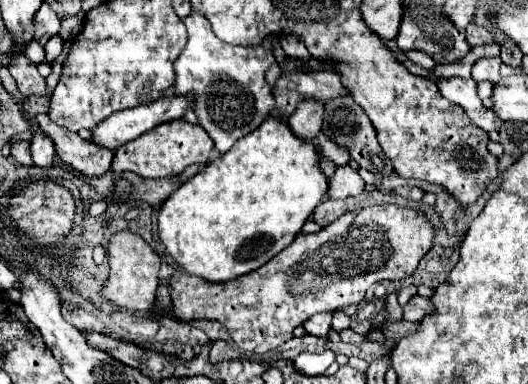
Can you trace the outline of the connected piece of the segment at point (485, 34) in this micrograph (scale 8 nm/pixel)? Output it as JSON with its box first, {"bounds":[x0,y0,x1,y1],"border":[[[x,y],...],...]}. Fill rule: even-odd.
{"bounds":[465,24,497,46],"border":[[[469,24],[469,26],[465,28],[465,32],[467,32],[467,42],[469,42],[469,46],[487,44],[487,42],[497,42],[493,30],[479,28],[479,26],[475,26],[475,24]]]}

